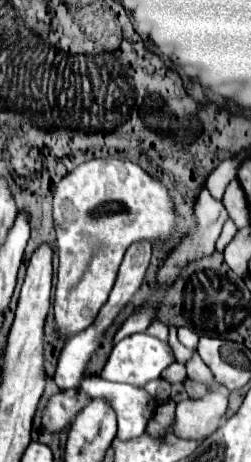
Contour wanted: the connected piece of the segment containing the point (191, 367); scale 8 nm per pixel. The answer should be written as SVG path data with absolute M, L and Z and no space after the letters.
M193 354L193 356L187 360L185 368L187 368L187 378L191 378L191 380L201 380L201 382L211 380L209 368L203 364L203 360L201 360L197 354Z

